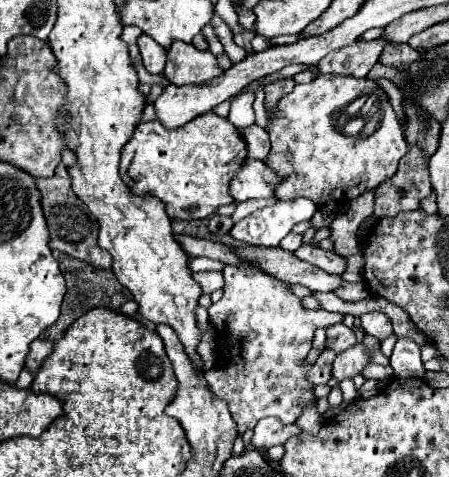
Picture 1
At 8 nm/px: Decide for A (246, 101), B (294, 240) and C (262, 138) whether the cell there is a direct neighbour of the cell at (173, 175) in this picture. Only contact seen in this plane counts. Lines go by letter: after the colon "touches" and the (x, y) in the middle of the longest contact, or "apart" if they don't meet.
A: touches (233, 123)
B: apart
C: touches (244, 141)

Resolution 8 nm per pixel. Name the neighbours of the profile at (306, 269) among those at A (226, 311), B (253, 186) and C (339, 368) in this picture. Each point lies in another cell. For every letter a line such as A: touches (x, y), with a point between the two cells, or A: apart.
A: touches (269, 275)
B: apart
C: apart

